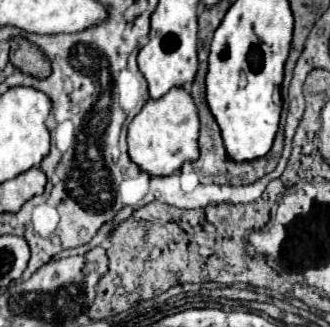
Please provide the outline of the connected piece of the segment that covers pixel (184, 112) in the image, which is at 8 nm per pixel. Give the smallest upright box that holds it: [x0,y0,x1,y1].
[129,89,199,177]

